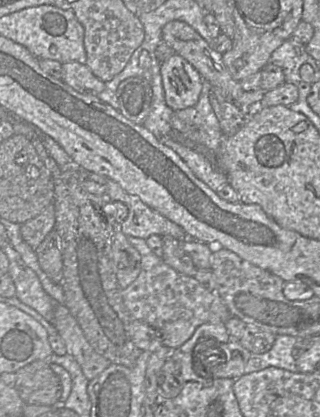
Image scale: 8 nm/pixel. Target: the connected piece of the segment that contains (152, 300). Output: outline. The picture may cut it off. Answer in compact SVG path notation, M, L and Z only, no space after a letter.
M162 262L151 268L142 269L138 277L125 289L122 289L124 305L133 319L145 322L155 329L163 345L176 349L191 338L197 327L205 323L223 323L232 316L228 307L217 292L204 288L194 277L179 273Z

